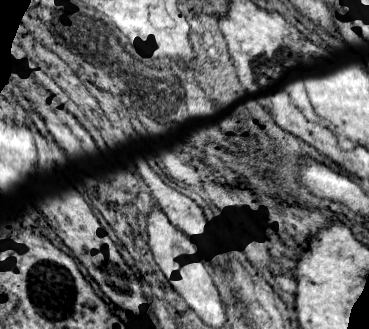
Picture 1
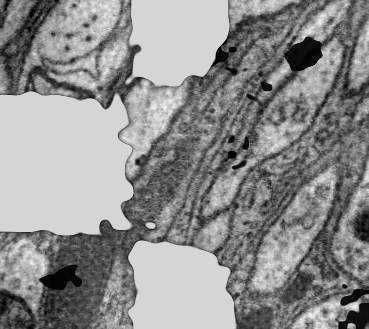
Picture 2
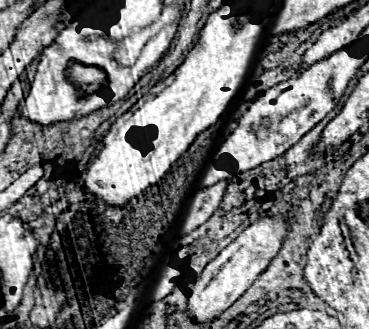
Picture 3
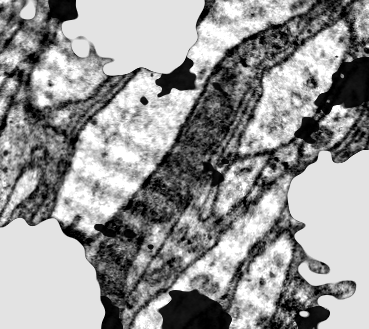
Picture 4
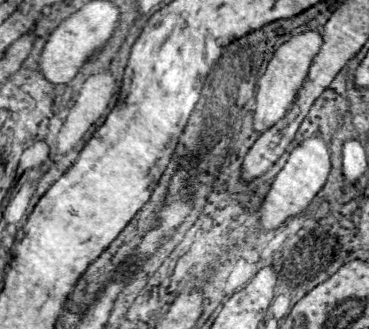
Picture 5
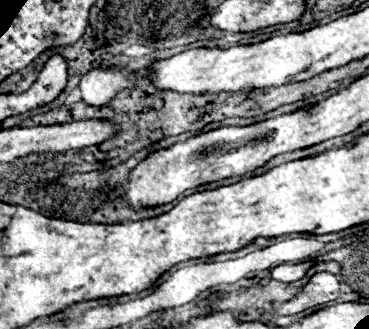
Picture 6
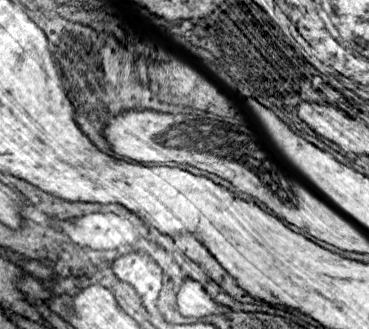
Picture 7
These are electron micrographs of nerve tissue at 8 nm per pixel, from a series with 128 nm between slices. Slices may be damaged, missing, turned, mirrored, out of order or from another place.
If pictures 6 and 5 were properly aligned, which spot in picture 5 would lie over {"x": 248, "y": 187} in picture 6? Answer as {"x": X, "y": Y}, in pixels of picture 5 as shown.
{"x": 128, "y": 202}

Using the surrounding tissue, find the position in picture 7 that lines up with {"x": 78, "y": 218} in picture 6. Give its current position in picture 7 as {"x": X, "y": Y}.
{"x": 86, "y": 117}

